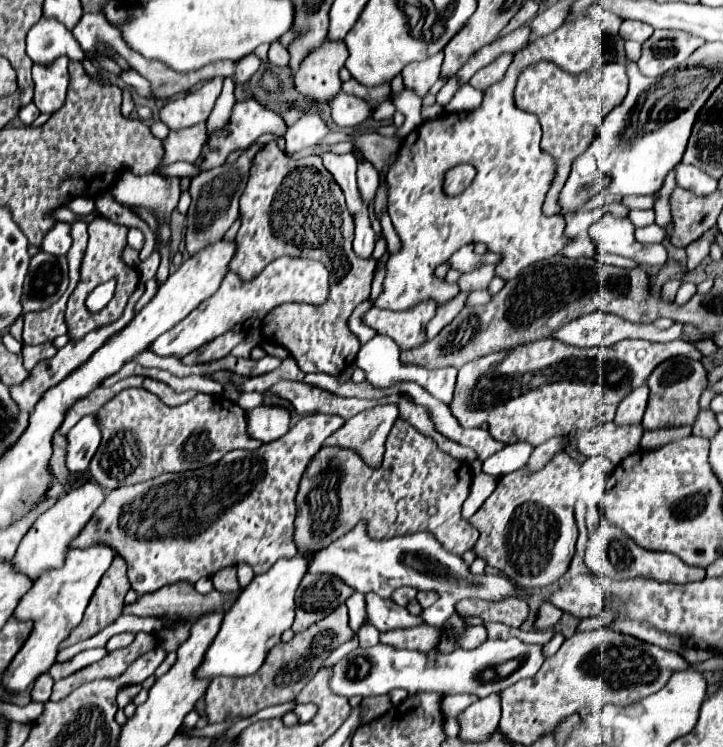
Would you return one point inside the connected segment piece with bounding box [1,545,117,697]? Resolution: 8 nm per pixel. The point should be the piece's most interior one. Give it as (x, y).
(55, 605)

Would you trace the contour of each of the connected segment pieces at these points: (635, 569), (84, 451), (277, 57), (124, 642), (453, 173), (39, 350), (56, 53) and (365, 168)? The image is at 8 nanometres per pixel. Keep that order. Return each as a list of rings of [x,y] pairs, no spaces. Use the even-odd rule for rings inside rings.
[[[601,519],[597,531],[591,535],[585,551],[585,565],[599,575],[609,575],[613,579],[629,579],[635,575],[659,579],[659,581],[671,581],[671,583],[689,583],[689,581],[701,581],[705,579],[705,569],[701,567],[691,567],[689,563],[683,563],[677,555],[671,553],[655,553],[647,551],[639,545],[633,543],[619,527],[609,525],[605,519]]]
[[[87,415],[67,433],[67,469],[87,471],[91,457],[101,443],[101,430],[97,415]]]
[[[275,39],[275,43],[271,43],[271,47],[269,47],[269,59],[271,59],[275,65],[287,67],[289,53],[287,53],[287,49],[281,45],[281,41],[279,41],[279,39]]]
[[[117,633],[117,635],[113,635],[113,637],[107,641],[105,649],[107,649],[107,651],[115,651],[115,649],[121,649],[121,647],[127,647],[133,639],[135,639],[133,633]]]
[[[457,165],[457,167],[447,171],[443,189],[445,189],[447,195],[463,193],[471,185],[473,177],[475,177],[475,167],[471,167],[471,165]]]
[[[43,343],[43,345],[25,345],[23,347],[23,367],[27,371],[31,371],[35,367],[35,363],[49,359],[57,353],[57,349],[51,343]]]
[[[41,17],[35,27],[27,33],[27,55],[33,63],[53,63],[55,59],[67,55],[67,57],[79,57],[83,61],[85,53],[81,45],[75,41],[73,33],[63,27],[63,23],[55,19]]]
[[[367,161],[359,163],[359,169],[357,169],[357,187],[359,187],[359,195],[363,195],[363,201],[371,203],[371,199],[375,197],[377,187],[379,187],[379,173]]]

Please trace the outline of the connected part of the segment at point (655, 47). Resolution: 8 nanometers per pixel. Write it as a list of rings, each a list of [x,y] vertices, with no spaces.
[[[655,31],[641,45],[641,57],[637,61],[639,71],[647,77],[661,77],[683,63],[703,43],[705,39],[685,31]]]

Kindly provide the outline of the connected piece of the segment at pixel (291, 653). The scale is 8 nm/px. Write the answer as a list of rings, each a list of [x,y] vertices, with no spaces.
[[[339,605],[337,611],[333,611],[329,617],[321,619],[319,623],[311,625],[307,631],[295,633],[291,641],[277,643],[269,651],[267,663],[263,663],[263,667],[255,675],[249,675],[243,679],[231,679],[231,677],[213,679],[205,693],[205,701],[207,701],[205,713],[209,717],[209,723],[225,721],[235,715],[253,715],[265,707],[293,701],[299,695],[299,691],[315,677],[323,661],[351,635],[353,631],[349,627],[347,607]]]

